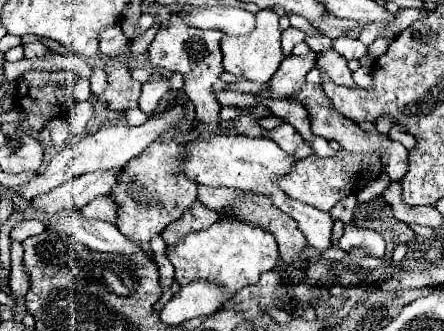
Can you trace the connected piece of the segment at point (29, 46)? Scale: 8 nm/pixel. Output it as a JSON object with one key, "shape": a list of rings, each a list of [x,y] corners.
{"shape":[[[30,41],[30,43],[26,43],[24,45],[24,55],[28,57],[28,59],[36,59],[36,57],[44,57],[44,53],[46,53],[48,49],[46,49],[46,45],[44,43],[40,43],[40,41]]]}

